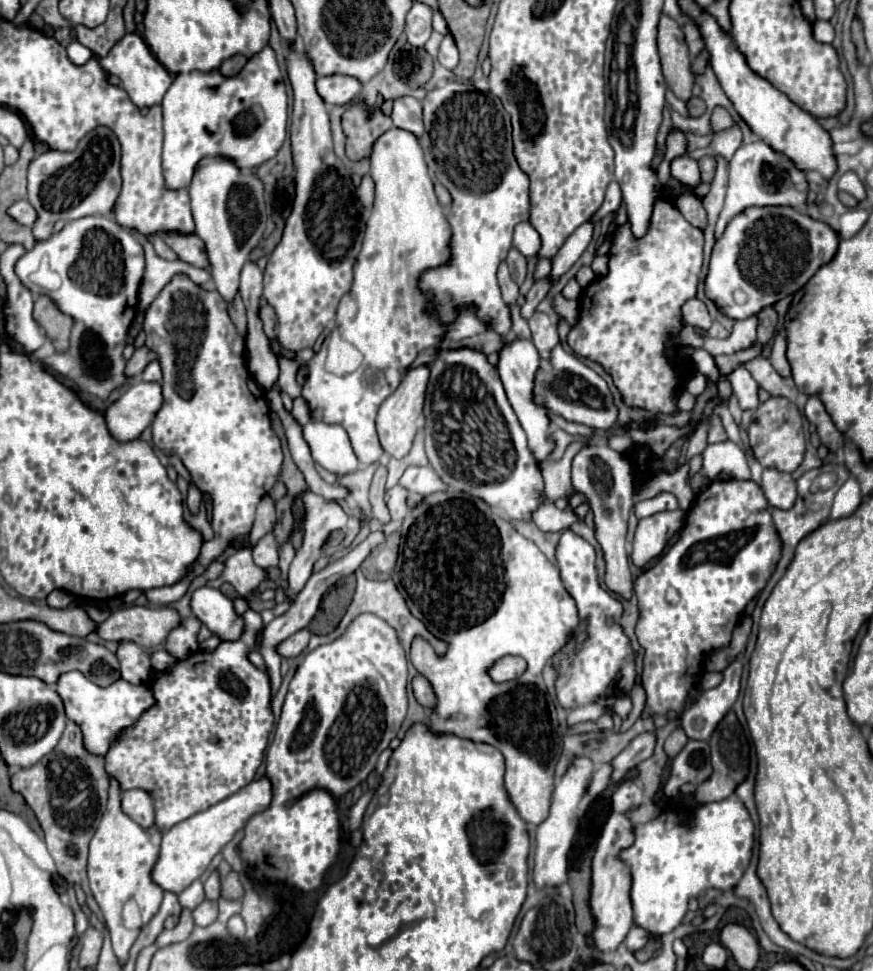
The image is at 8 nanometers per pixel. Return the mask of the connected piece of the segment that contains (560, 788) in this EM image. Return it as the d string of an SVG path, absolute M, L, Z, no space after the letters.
M576 757L568 767L568 773L556 785L550 815L544 823L538 825L536 831L536 865L534 865L534 883L538 889L542 887L558 887L568 879L566 865L568 865L568 851L572 845L572 837L577 832L580 817L583 817L594 798L585 796L586 781L592 773L592 761L586 757Z

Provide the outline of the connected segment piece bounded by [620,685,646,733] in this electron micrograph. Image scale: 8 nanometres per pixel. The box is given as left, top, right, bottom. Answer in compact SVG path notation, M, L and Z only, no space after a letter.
M635 685L630 691L629 697L632 701L632 710L628 719L622 721L622 727L620 727L620 733L628 731L632 725L640 718L640 711L642 707L645 707L646 693L641 685Z

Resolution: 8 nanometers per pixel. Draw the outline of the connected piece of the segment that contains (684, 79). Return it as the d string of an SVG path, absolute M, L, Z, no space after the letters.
M666 15L660 17L660 25L658 25L658 51L662 61L662 73L670 89L676 93L676 97L690 99L694 73L690 67L688 45L684 41L682 27Z

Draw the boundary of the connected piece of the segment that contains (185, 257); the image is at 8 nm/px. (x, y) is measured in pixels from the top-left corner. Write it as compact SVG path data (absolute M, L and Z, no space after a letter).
M162 233L164 241L176 251L180 261L186 261L194 267L208 267L208 259L206 259L206 249L202 239L198 239L198 235L180 235L180 233Z

